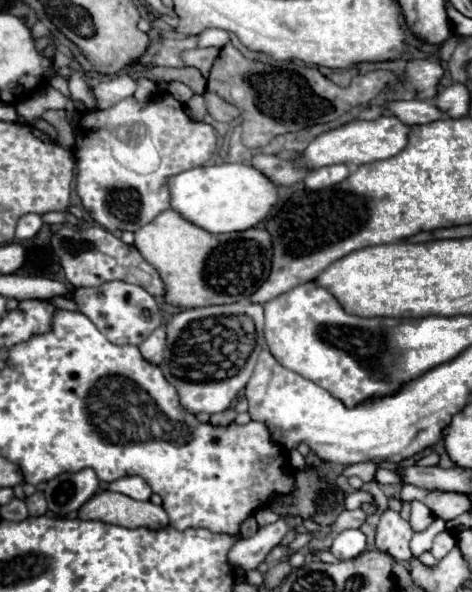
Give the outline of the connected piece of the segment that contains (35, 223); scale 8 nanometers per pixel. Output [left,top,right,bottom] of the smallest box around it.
[16,214,42,240]

